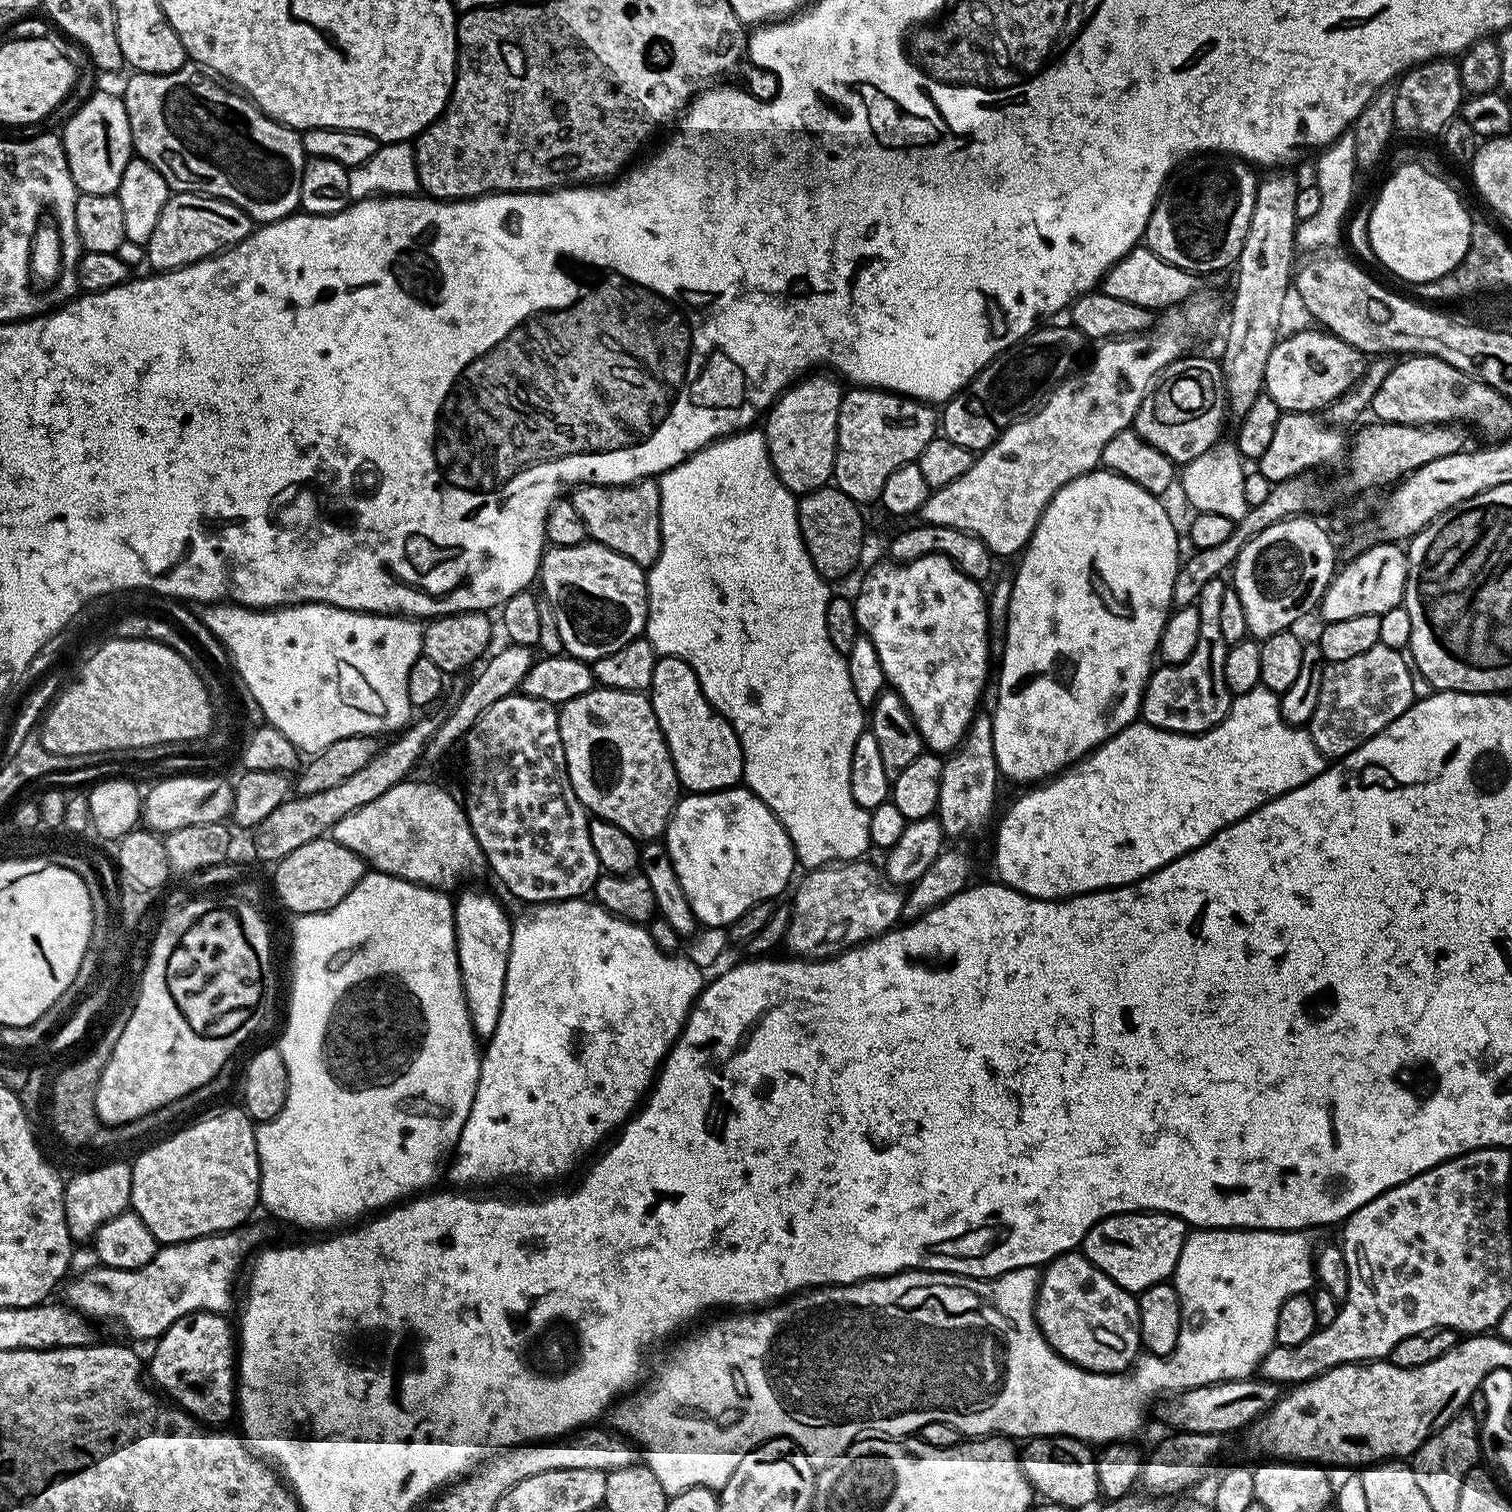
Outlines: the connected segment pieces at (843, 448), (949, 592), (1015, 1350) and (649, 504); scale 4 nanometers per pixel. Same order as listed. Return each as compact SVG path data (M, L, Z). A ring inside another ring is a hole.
M852 386L841 395L838 410L838 434L836 435L836 457L832 480L835 487L842 490L851 500L861 506L879 501L882 486L886 486L886 478L898 470L898 466L906 466L917 460L926 450L926 442L930 442L938 434L938 412L933 405L914 400L910 396L898 396L895 392L883 392L881 388L861 388Z
M931 552L928 556L914 558L907 562L887 562L888 564L876 564L864 576L864 581L860 584L860 593L854 596L856 605L856 617L861 633L874 642L874 650L878 650L878 659L882 662L884 679L887 687L900 695L902 702L910 710L914 722L920 731L920 737L924 740L925 749L937 754L951 754L962 742L966 730L970 726L973 716L981 707L980 695L984 692L984 687L988 684L988 660L990 661L990 649L988 647L988 601L986 592L981 581L972 580L964 571L959 568L948 556L943 556L937 552Z
M1196 1228L1189 1231L1184 1238L1182 1254L1178 1254L1174 1273L1176 1293L1180 1299L1178 1346L1174 1346L1169 1356L1141 1355L1127 1372L1088 1372L1062 1358L1048 1345L1040 1333L1040 1327L1036 1325L1036 1291L1040 1288L1042 1275L1039 1267L1015 1268L990 1280L953 1276L946 1272L913 1270L896 1272L893 1276L877 1276L874 1280L860 1280L857 1284L825 1284L822 1288L810 1288L803 1294L773 1303L763 1310L721 1315L724 1316L721 1320L706 1325L697 1336L686 1337L669 1354L668 1361L661 1366L649 1392L642 1393L637 1400L621 1399L615 1405L611 1413L611 1427L617 1433L627 1434L641 1449L644 1447L648 1451L646 1467L654 1474L654 1478L658 1478L658 1482L662 1482L662 1490L668 1497L682 1494L682 1490L690 1490L694 1486L713 1490L724 1488L726 1482L730 1482L730 1474L734 1474L738 1462L742 1462L748 1452L753 1452L759 1444L765 1444L768 1440L781 1438L793 1440L817 1470L825 1468L835 1456L842 1454L861 1438L908 1438L932 1422L948 1423L968 1438L997 1434L1005 1438L1073 1436L1075 1440L1083 1440L1092 1446L1128 1442L1133 1439L1131 1436L1139 1434L1144 1424L1144 1415L1155 1396L1188 1392L1192 1388L1217 1384L1223 1380L1247 1380L1259 1369L1262 1358L1266 1358L1266 1354L1276 1344L1278 1310L1282 1310L1282 1302L1291 1296L1303 1296L1313 1287L1314 1247L1308 1236L1311 1235L1304 1230L1266 1228Z
M655 479L635 480L633 484L581 484L571 489L570 499L595 543L630 558L645 570L660 557L660 486Z

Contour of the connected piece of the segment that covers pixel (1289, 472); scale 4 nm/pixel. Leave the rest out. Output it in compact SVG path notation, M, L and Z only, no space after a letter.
M1284 412L1274 429L1274 439L1266 454L1258 461L1258 470L1273 482L1292 479L1311 473L1311 468L1320 468L1323 464L1336 464L1346 456L1345 433L1339 428L1331 428L1319 415L1311 412Z

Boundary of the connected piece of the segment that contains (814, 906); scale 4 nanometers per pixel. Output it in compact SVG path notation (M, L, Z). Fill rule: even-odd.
M861 858L855 862L813 868L800 885L795 885L796 897L790 901L792 921L784 935L784 944L793 957L827 960L873 936L890 932L901 923L905 893L877 865L875 868L866 861Z

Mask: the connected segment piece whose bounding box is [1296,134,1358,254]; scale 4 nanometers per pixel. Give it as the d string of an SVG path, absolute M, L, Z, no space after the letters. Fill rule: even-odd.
M1351 134L1339 136L1333 144L1329 144L1315 157L1316 177L1314 183L1318 194L1322 194L1322 203L1318 205L1318 211L1310 218L1299 221L1296 226L1296 246L1301 253L1316 254L1321 250L1328 250L1331 244L1340 240L1340 227L1348 216L1348 207L1352 204L1352 195L1356 192L1356 151L1354 150L1354 138Z

